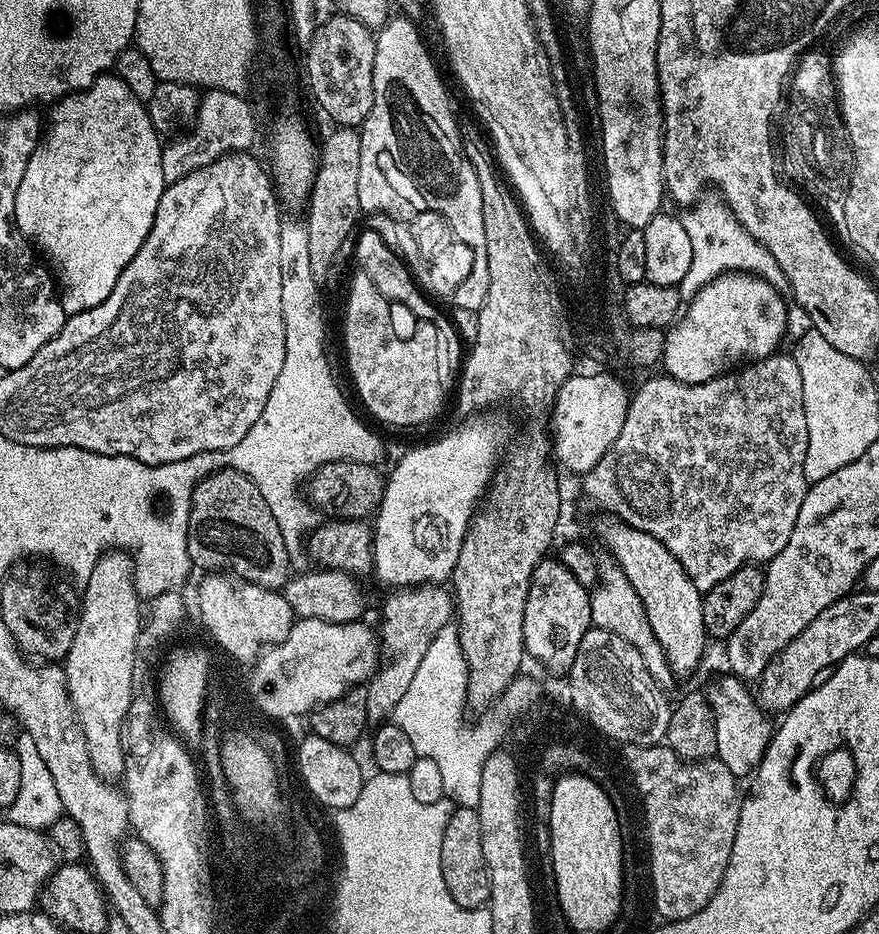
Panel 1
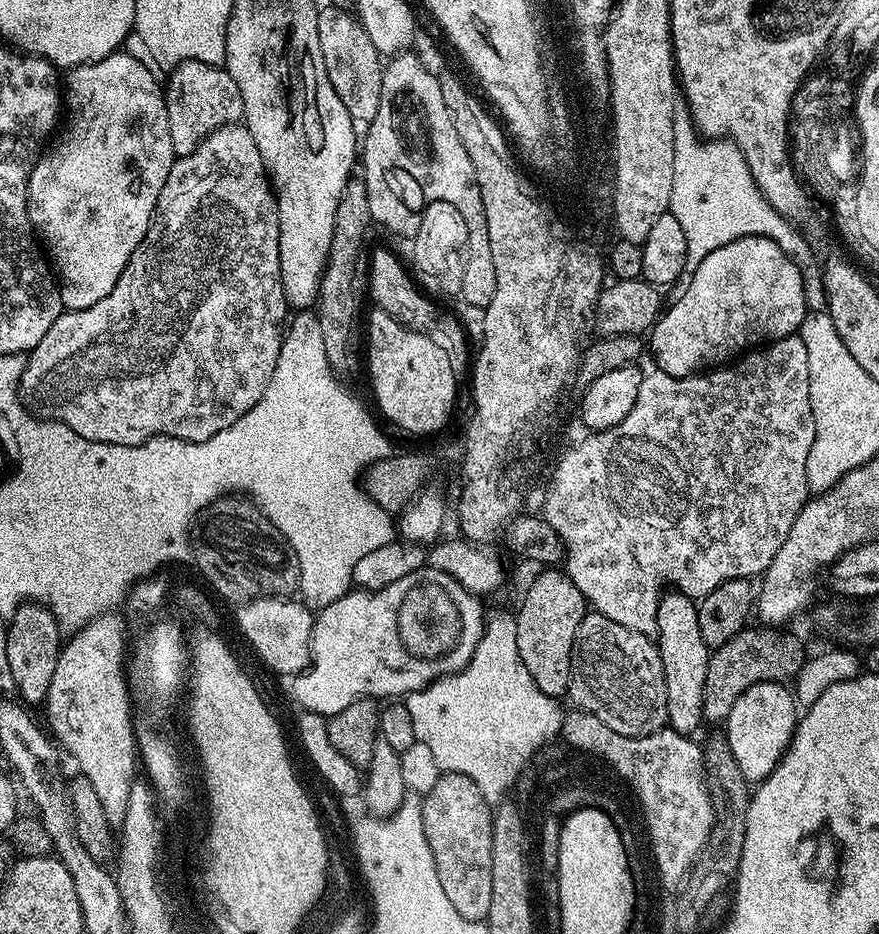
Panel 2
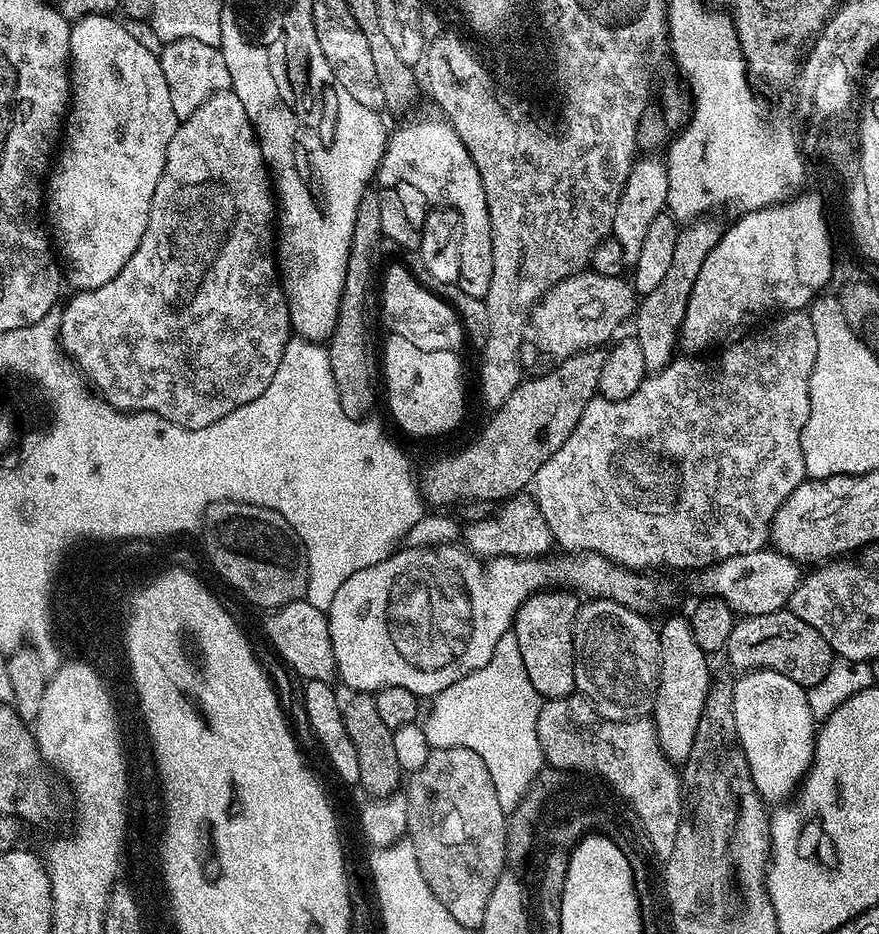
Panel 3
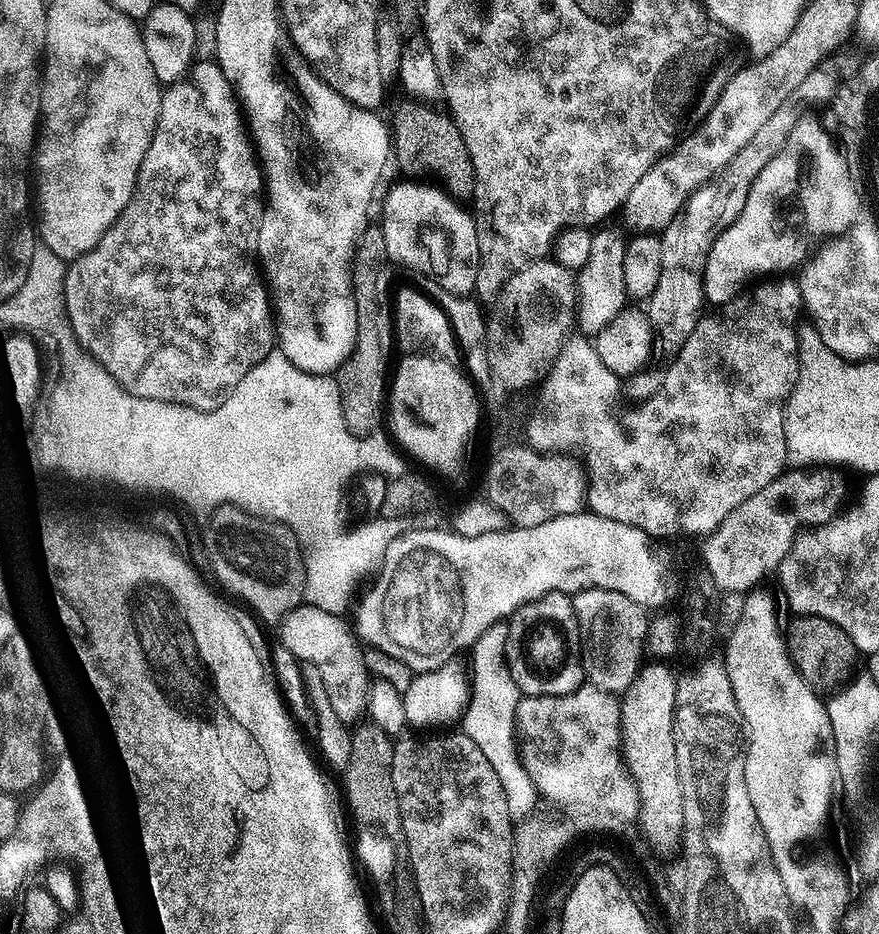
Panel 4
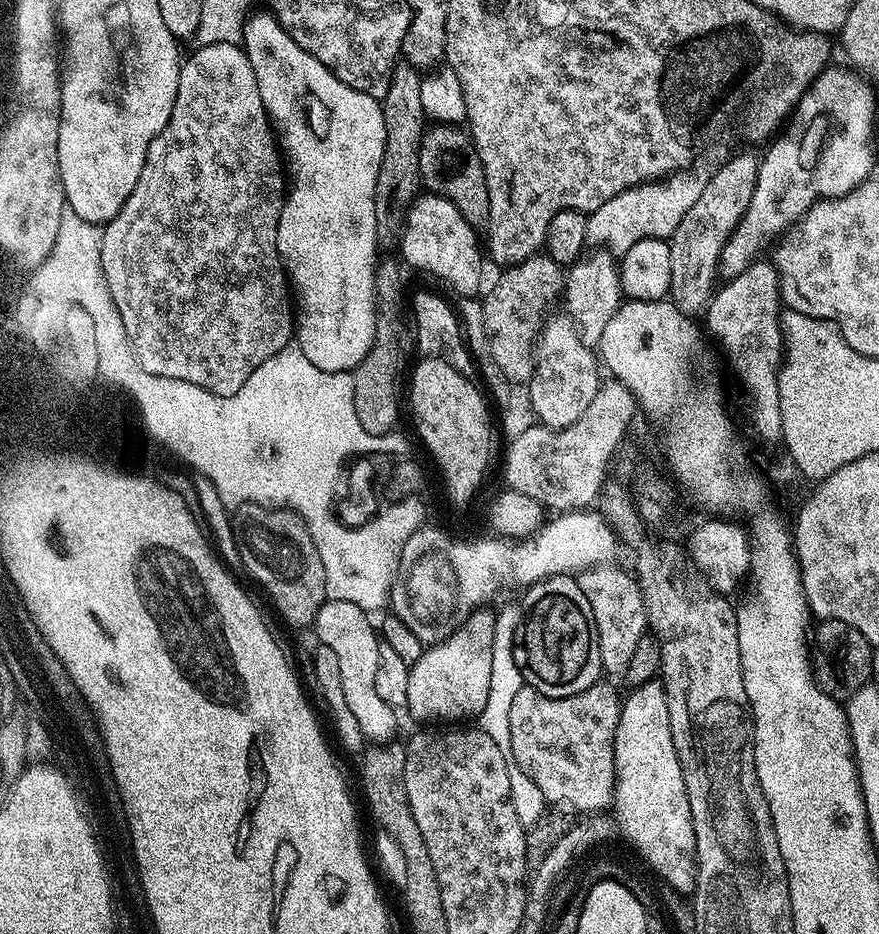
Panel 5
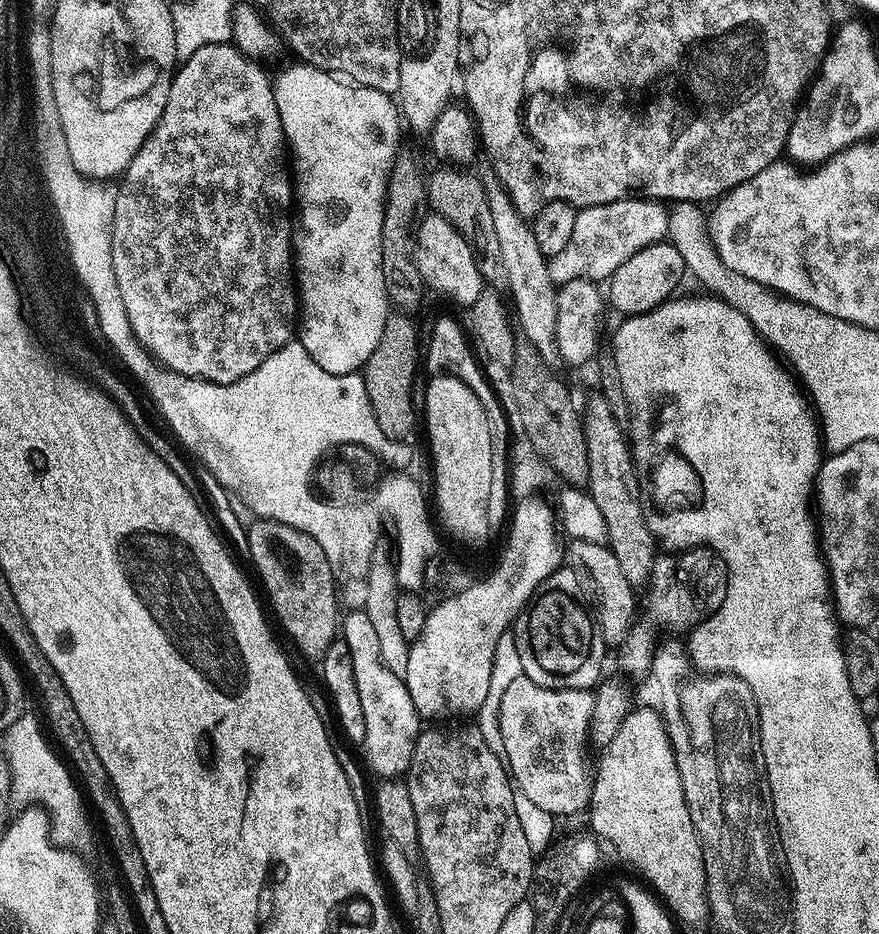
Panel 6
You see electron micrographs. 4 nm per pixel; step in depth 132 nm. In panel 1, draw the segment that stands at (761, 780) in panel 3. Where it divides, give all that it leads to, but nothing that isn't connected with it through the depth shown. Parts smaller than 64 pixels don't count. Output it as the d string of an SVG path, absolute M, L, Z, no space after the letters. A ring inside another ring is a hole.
M724 674L721 680L706 688L708 704L712 707L718 746L716 756L737 778L748 778L755 773L762 762L766 746L774 731L773 721L768 721L765 709L761 708L757 697L748 693L749 685L731 674Z

